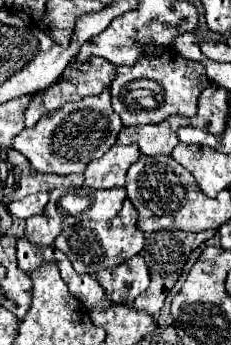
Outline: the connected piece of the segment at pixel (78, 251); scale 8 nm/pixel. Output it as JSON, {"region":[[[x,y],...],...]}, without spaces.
{"region":[[[126,199],[120,213],[106,223],[98,221],[80,221],[70,227],[64,227],[62,233],[56,237],[54,247],[66,253],[76,273],[98,273],[100,269],[112,269],[130,257],[138,255],[144,247],[144,233],[136,229],[136,209]]]}

